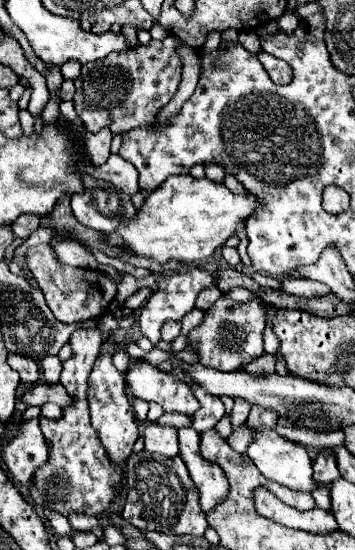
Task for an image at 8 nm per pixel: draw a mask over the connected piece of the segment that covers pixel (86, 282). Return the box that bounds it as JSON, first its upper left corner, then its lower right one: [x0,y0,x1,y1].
[25,244,121,324]

